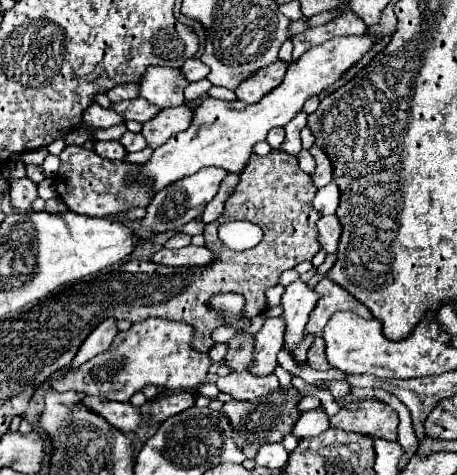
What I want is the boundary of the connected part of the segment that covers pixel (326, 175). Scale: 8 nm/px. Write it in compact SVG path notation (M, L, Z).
M312 146L310 148L310 154L314 156L316 160L316 172L312 174L312 182L320 188L320 186L326 186L330 180L332 180L332 164L330 164L330 158L326 156L326 152L320 150L320 146Z

